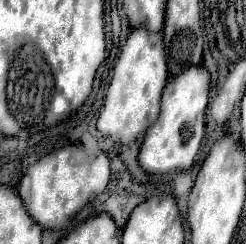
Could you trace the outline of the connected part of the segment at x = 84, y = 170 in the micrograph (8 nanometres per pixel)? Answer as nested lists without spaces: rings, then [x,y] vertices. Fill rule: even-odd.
[[[66,145],[30,165],[20,181],[20,197],[30,217],[42,227],[68,227],[76,213],[86,207],[110,181],[110,159],[104,151],[88,151],[82,145]]]

